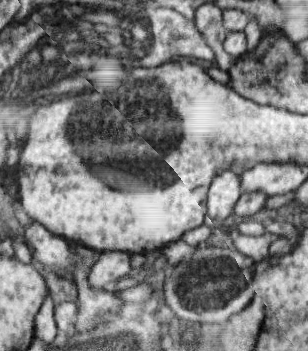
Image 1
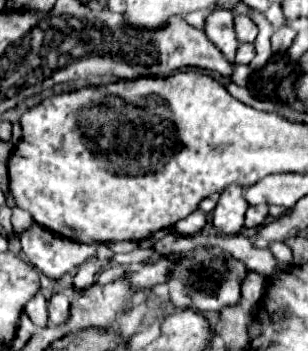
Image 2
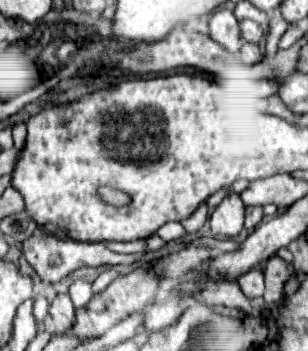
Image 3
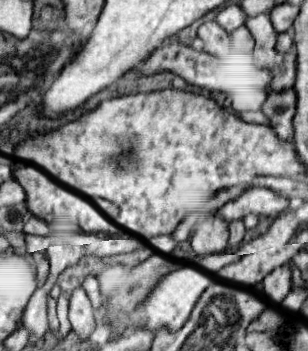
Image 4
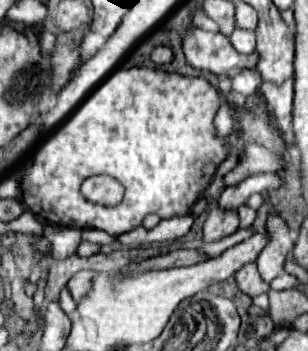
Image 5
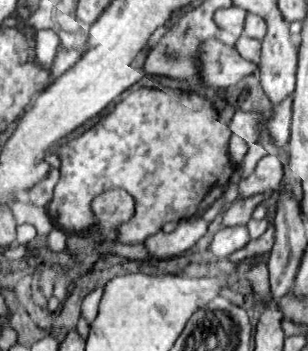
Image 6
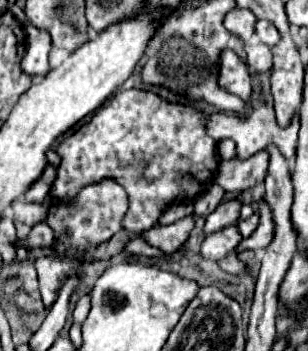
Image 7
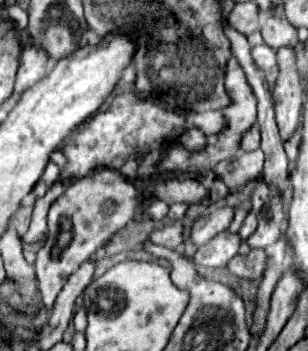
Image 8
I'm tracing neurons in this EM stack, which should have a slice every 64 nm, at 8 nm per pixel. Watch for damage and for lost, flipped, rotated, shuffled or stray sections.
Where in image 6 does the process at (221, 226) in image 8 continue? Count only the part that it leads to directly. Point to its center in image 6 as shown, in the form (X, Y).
(239, 214)

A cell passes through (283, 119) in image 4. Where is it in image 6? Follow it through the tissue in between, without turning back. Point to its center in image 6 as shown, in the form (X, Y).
(279, 129)

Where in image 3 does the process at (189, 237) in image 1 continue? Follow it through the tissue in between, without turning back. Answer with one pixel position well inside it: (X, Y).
(196, 222)

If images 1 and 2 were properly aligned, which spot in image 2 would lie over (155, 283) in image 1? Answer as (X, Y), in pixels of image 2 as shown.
(146, 273)

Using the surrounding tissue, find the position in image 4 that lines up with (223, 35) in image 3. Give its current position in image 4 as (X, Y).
(210, 45)

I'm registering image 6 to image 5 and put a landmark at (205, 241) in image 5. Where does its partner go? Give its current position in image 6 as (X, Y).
(215, 250)

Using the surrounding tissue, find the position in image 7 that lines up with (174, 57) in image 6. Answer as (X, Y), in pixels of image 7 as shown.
(181, 62)

